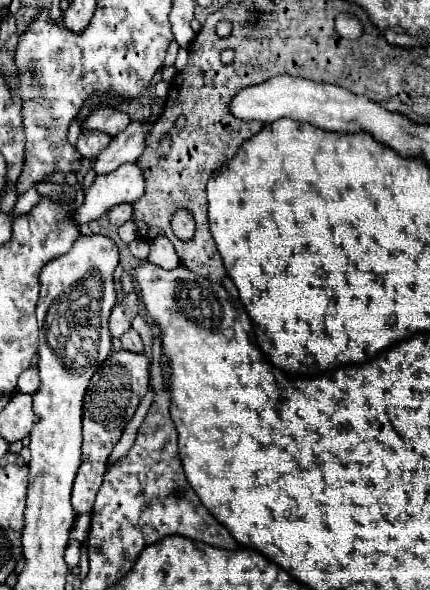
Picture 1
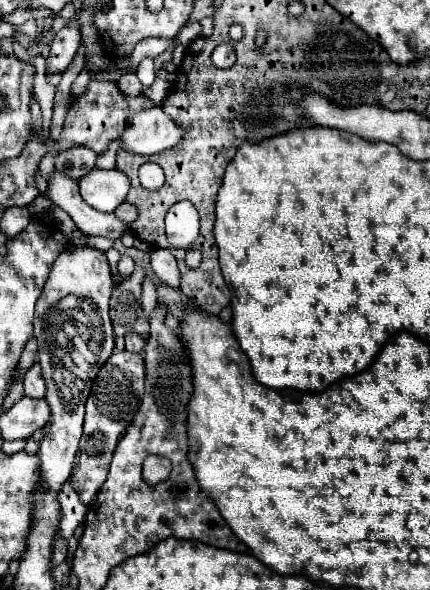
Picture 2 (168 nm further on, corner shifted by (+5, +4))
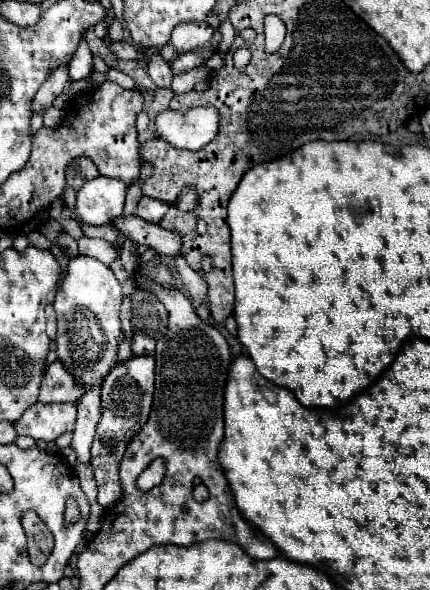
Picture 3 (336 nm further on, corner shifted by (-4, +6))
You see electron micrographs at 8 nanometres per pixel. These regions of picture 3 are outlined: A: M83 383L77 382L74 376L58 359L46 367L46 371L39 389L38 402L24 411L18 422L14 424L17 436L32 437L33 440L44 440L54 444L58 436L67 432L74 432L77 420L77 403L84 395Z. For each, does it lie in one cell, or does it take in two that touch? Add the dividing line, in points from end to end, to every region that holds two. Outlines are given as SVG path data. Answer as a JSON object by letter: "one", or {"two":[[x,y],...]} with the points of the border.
{"A":{"two":[[38,401],[43,403],[73,402],[75,404]]}}

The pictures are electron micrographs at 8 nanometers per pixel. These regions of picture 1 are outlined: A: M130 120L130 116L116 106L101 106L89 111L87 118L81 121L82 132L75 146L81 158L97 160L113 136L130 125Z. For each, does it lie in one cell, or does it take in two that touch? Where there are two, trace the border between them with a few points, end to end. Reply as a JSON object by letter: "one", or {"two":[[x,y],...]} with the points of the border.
{"A":{"two":[[82,131],[102,131],[112,137]]}}

